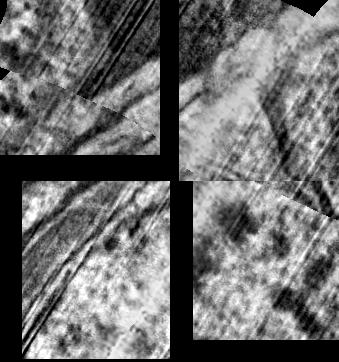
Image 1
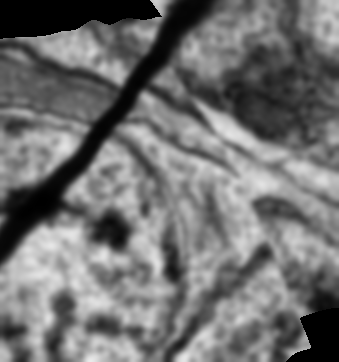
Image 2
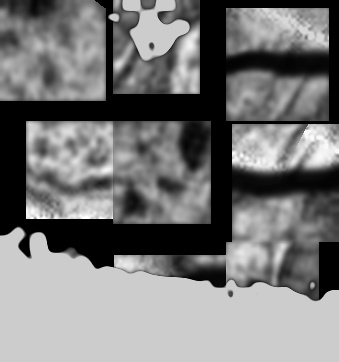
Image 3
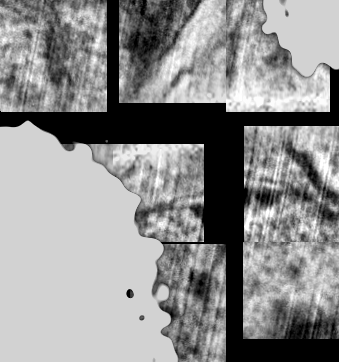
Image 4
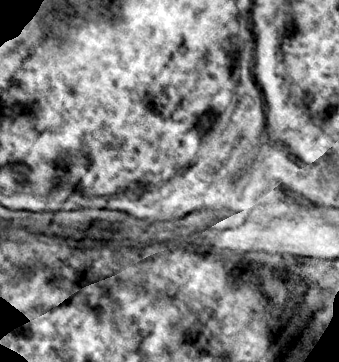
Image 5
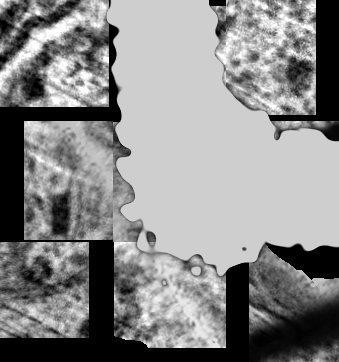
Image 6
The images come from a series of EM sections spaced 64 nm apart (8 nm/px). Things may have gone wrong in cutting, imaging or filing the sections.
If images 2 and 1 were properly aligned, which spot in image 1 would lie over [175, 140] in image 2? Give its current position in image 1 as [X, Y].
[139, 141]

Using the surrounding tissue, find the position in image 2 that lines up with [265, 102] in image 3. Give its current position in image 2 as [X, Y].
[324, 222]

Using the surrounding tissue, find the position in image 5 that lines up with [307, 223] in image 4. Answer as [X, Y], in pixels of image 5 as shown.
[219, 66]

